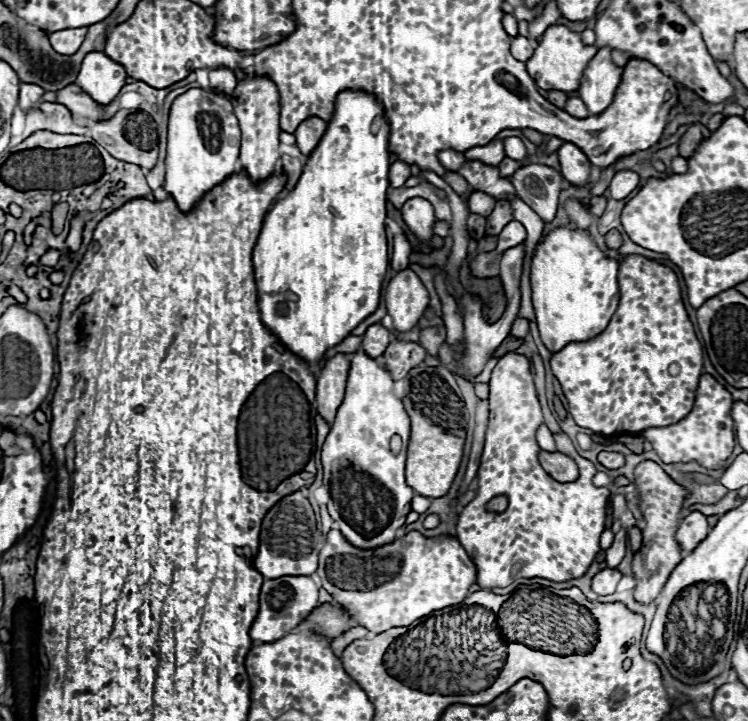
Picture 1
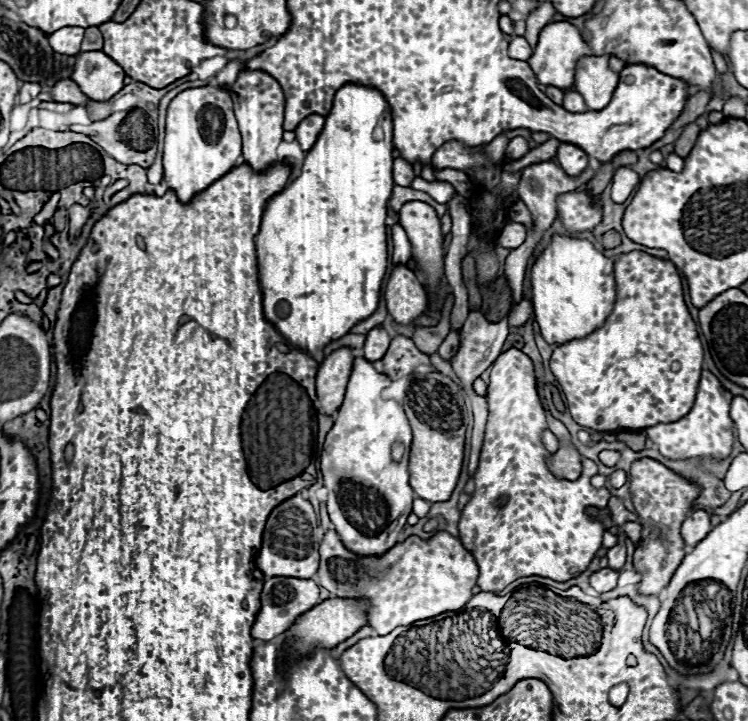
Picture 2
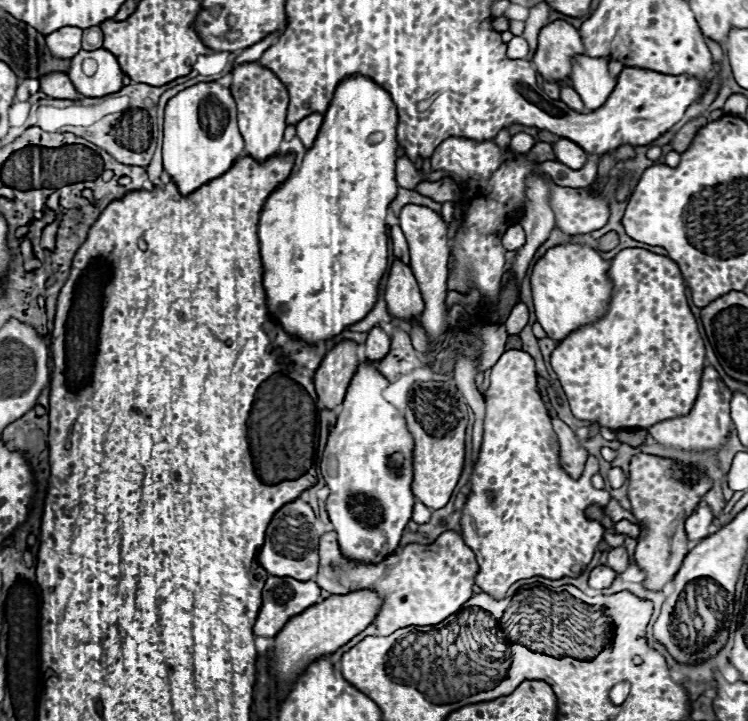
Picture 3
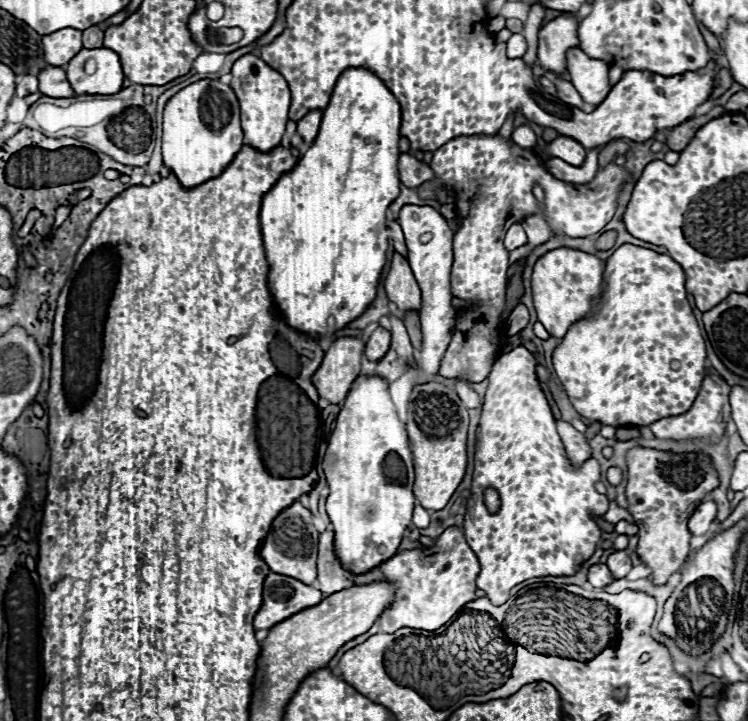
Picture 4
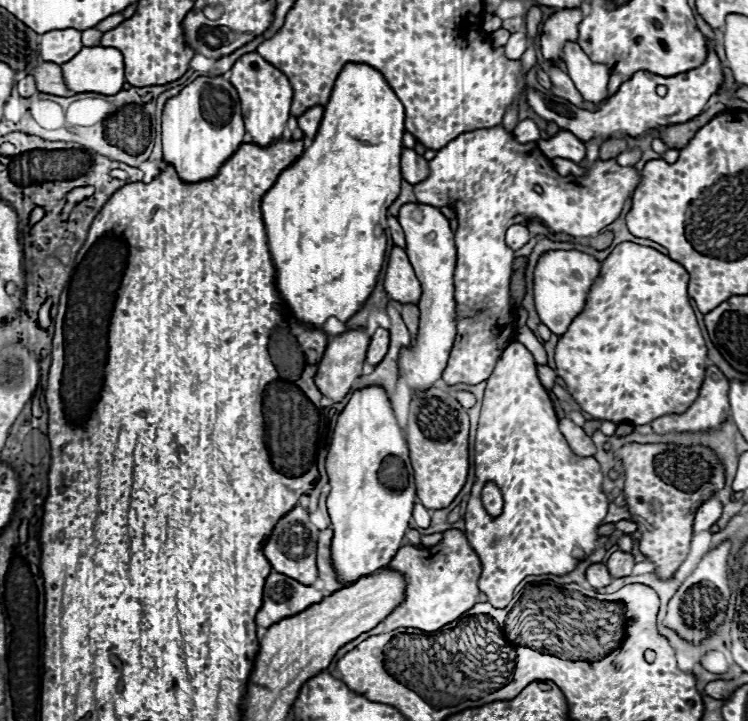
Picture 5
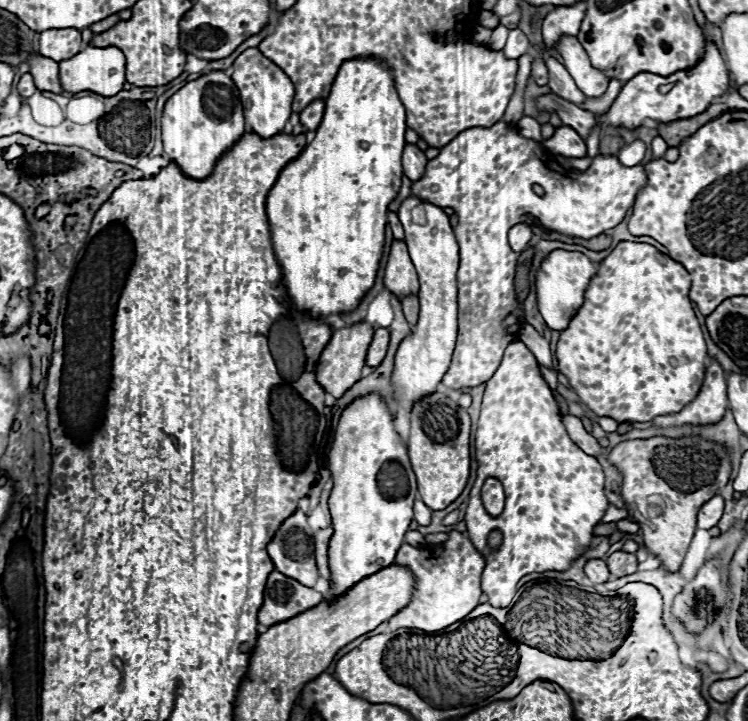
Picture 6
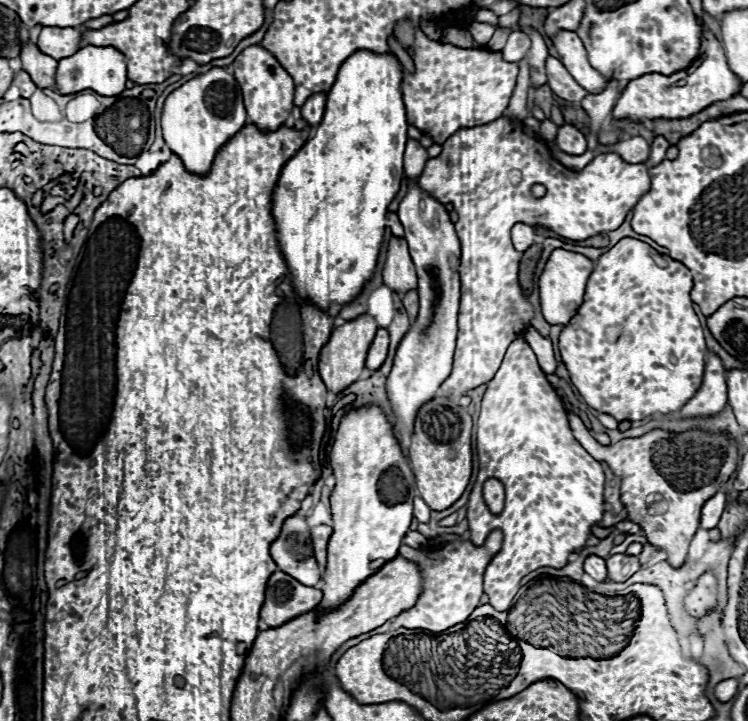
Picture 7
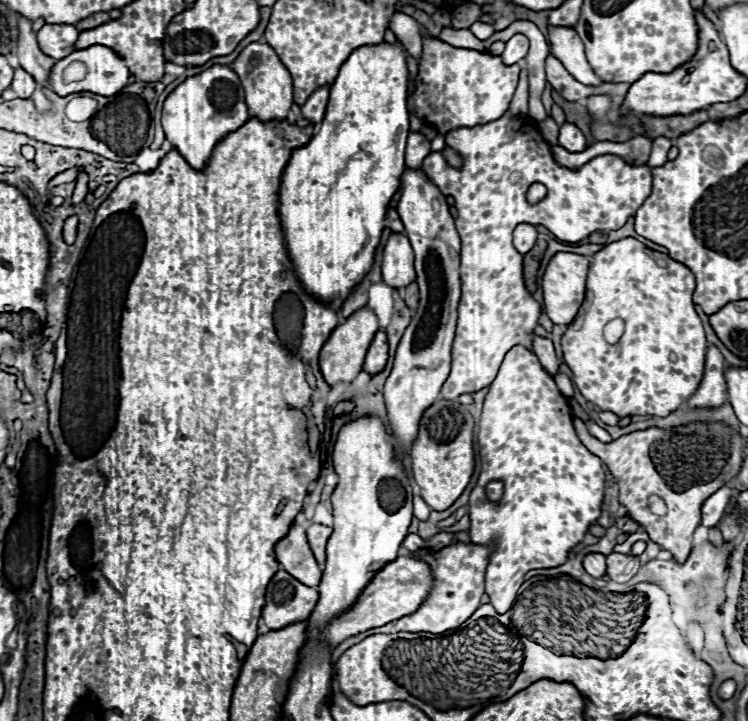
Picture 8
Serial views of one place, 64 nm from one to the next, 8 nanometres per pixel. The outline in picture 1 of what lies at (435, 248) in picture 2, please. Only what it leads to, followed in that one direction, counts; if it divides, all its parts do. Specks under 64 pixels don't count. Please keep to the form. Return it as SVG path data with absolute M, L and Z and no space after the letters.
M410 198L402 208L402 218L408 224L408 228L416 234L418 240L428 242L432 238L432 226L436 222L434 218L434 208L428 200L424 198Z

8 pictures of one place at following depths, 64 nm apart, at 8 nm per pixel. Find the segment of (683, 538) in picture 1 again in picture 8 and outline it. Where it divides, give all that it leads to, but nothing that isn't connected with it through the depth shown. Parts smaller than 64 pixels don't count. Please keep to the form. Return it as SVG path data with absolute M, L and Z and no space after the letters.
M722 486L718 492L714 492L702 506L702 526L708 526L708 528L714 528L720 518L724 516L724 510L730 502L730 496L732 496L732 488L728 486Z

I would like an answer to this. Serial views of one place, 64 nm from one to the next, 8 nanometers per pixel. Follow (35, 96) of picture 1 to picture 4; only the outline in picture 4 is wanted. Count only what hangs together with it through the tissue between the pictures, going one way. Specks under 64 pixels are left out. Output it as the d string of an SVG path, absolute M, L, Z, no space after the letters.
M24 76L16 86L18 98L26 98L28 94L34 94L34 92L38 92L38 78L36 76Z

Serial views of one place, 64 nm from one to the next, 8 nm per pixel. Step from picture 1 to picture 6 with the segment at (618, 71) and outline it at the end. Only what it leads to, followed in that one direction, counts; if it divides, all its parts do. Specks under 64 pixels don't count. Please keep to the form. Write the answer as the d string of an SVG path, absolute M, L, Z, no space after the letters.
M564 36L556 48L564 60L566 70L574 78L576 86L584 92L584 96L600 98L606 92L608 76L604 76L604 72L600 72L598 68L592 68L588 54L580 46L580 42L574 36Z

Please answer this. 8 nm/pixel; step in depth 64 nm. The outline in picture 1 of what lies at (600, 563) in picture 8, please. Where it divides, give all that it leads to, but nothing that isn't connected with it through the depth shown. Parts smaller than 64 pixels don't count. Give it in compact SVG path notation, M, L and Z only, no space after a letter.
M604 568L602 572L598 572L594 578L592 578L592 590L600 596L608 596L608 594L614 594L616 590L616 584L620 582L622 574L616 570L616 568Z

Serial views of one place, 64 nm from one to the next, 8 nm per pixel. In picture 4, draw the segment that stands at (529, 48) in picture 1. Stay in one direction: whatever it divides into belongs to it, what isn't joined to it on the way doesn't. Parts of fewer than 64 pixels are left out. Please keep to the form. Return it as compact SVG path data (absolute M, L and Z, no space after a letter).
M512 34L512 38L506 44L510 58L522 58L526 54L526 40L522 34Z

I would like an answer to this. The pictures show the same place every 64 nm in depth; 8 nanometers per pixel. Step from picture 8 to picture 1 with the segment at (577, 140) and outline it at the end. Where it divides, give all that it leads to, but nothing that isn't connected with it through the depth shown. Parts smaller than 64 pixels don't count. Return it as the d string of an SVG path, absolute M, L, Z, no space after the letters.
M564 142L558 150L560 156L560 172L562 176L574 186L574 188L584 188L588 184L590 178L590 160L584 156L584 152L580 152L580 148L576 148L576 144L568 144Z

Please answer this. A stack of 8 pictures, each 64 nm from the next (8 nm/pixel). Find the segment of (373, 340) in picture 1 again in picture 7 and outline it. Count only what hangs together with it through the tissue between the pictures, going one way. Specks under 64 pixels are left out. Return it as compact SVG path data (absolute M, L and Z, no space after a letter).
M378 328L376 338L374 338L374 342L372 342L372 346L370 346L370 352L368 352L366 366L372 368L372 370L380 368L380 360L384 362L386 352L388 352L388 330L386 330L386 328Z

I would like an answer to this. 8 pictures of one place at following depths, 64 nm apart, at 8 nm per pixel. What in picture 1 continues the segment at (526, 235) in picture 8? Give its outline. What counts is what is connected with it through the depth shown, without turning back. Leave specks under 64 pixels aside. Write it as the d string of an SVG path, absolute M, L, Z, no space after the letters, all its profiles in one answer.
M512 220L510 224L504 226L504 230L502 230L500 236L498 236L498 248L496 248L496 250L498 250L498 254L502 254L504 250L522 244L524 240L526 240L526 230L524 230L524 226L522 226L520 222Z

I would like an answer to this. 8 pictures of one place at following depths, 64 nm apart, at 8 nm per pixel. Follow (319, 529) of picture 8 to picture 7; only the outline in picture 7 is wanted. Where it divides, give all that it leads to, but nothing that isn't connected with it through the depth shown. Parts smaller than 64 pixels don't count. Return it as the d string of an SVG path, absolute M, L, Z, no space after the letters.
M316 526L316 528L310 530L312 544L314 544L314 554L316 554L316 560L318 560L318 566L320 566L322 572L326 570L326 546L328 546L330 534L332 534L330 526Z

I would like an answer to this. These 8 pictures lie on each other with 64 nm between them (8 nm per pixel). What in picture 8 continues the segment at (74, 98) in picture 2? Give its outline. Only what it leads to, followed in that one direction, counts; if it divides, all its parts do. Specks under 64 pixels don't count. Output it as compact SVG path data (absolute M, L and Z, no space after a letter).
M18 16L18 30L20 30L20 38L18 38L18 58L22 68L32 74L32 78L38 84L46 84L50 70L54 68L56 60L52 60L50 56L44 56L44 52L40 52L38 44L36 44L36 36L32 34L32 22Z

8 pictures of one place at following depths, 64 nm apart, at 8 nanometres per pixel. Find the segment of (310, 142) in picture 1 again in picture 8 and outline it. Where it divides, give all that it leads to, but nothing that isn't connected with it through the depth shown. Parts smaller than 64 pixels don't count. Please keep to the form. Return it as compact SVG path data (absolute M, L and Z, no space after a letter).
M328 86L318 88L304 104L302 104L302 114L306 120L310 120L312 124L320 124L326 112L326 104L328 104Z

